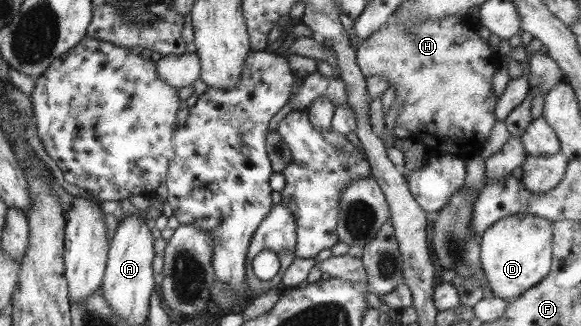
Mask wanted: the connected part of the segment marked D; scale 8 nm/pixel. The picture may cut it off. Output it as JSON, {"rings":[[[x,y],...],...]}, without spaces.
{"rings":[[[522,212],[504,216],[490,224],[489,228],[485,228],[480,236],[479,264],[483,278],[487,282],[487,293],[490,293],[491,297],[511,301],[541,282],[551,266],[552,232],[551,221]]]}

